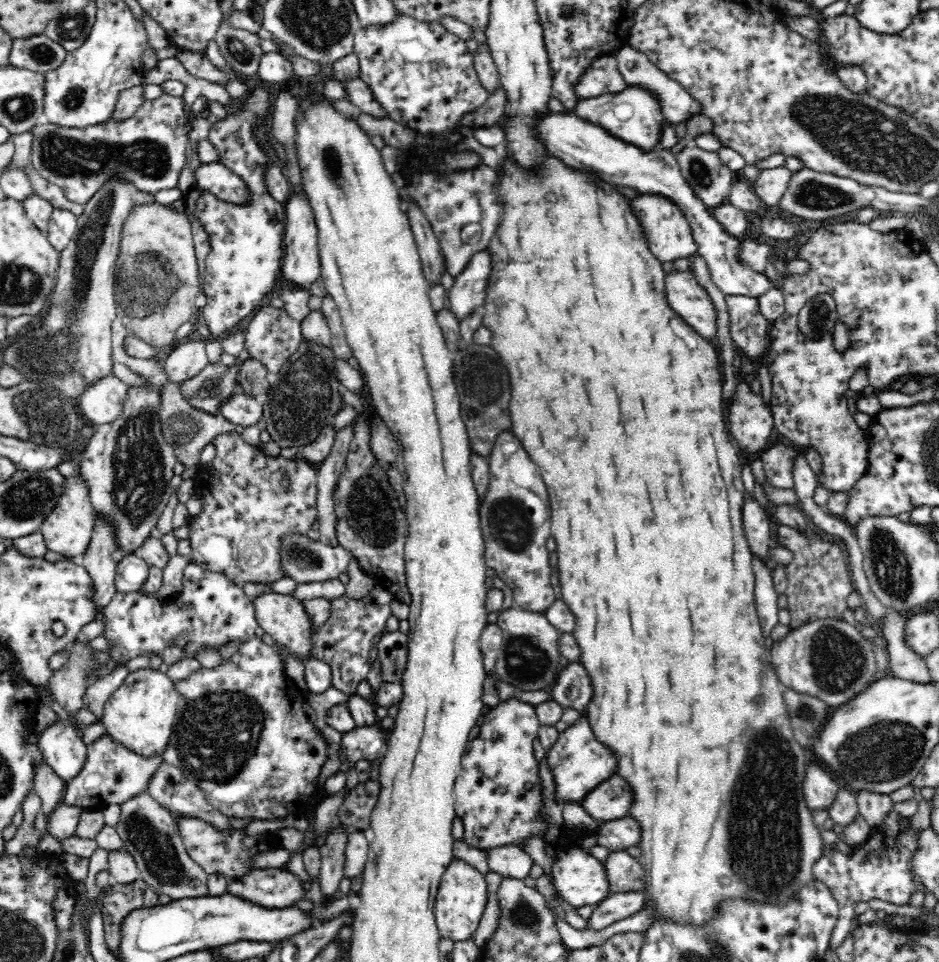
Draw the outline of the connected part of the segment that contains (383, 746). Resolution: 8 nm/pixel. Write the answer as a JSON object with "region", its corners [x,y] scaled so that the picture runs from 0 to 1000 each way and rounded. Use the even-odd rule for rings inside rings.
{"region":[[[403,753],[396,755],[379,755],[368,760],[363,767],[363,780],[368,785],[366,796],[370,802],[383,790],[400,790],[408,788],[414,779],[410,760]]]}

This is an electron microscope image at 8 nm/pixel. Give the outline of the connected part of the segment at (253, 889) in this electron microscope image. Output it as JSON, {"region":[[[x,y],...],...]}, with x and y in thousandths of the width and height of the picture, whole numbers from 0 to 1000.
{"region":[[[286,901],[282,903],[268,903],[260,911],[244,915],[241,927],[268,937],[277,942],[301,945],[311,943],[314,938],[324,935],[328,923],[328,919],[310,905]]]}

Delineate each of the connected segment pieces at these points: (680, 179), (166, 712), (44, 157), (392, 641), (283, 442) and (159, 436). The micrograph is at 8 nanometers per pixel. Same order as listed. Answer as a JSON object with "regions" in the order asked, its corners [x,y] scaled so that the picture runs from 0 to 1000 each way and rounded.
{"regions":[[[[584,116],[570,123],[570,136],[573,147],[579,155],[603,168],[613,177],[628,177],[652,191],[660,191],[679,198],[686,202],[703,202],[712,206],[728,221],[736,235],[737,245],[741,251],[743,264],[751,268],[758,292],[772,306],[794,307],[807,310],[823,297],[815,284],[807,284],[792,275],[788,269],[790,247],[777,244],[769,233],[763,229],[758,218],[754,217],[748,207],[741,204],[739,196],[728,185],[715,156],[700,153],[683,156],[679,152],[668,150],[655,143],[645,134],[624,126],[609,116]]],[[[147,695],[137,699],[132,709],[113,729],[108,753],[124,771],[132,774],[138,782],[154,788],[170,785],[175,782],[192,732],[191,719],[186,709],[169,695]]],[[[177,98],[164,104],[155,103],[138,123],[128,125],[128,127],[124,127],[122,123],[117,123],[102,131],[70,133],[47,126],[33,134],[36,147],[32,166],[43,182],[51,189],[66,195],[70,205],[83,212],[91,213],[100,201],[104,200],[106,194],[119,184],[138,188],[145,196],[164,203],[168,198],[190,194],[190,183],[198,170],[198,156],[201,148],[200,135],[196,132],[198,126],[195,101]]],[[[410,657],[401,669],[407,706],[426,710],[435,688],[435,661],[430,657]]],[[[322,351],[315,366],[300,379],[297,395],[290,397],[286,407],[278,414],[283,448],[299,466],[319,468],[334,459],[342,443],[356,440],[356,433],[366,423],[361,406],[365,402],[356,388],[356,374],[351,360]]],[[[137,401],[128,432],[119,439],[100,442],[99,452],[95,455],[92,466],[81,476],[85,483],[85,495],[95,508],[97,526],[102,536],[120,543],[125,550],[122,557],[126,558],[127,568],[133,573],[133,578],[146,575],[157,559],[162,557],[162,551],[166,549],[168,538],[177,529],[184,512],[181,501],[191,472],[185,463],[175,456],[175,450],[170,446],[170,420],[173,414],[164,402]]]]}

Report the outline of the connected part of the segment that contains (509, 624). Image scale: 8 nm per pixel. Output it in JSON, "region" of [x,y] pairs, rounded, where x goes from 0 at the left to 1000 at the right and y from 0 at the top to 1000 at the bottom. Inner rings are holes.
{"region":[[[548,630],[531,636],[529,651],[535,655],[532,682],[530,682],[526,701],[550,717],[579,717],[589,713],[599,694],[596,679],[596,661],[594,656],[583,644],[579,637],[565,636]]]}

